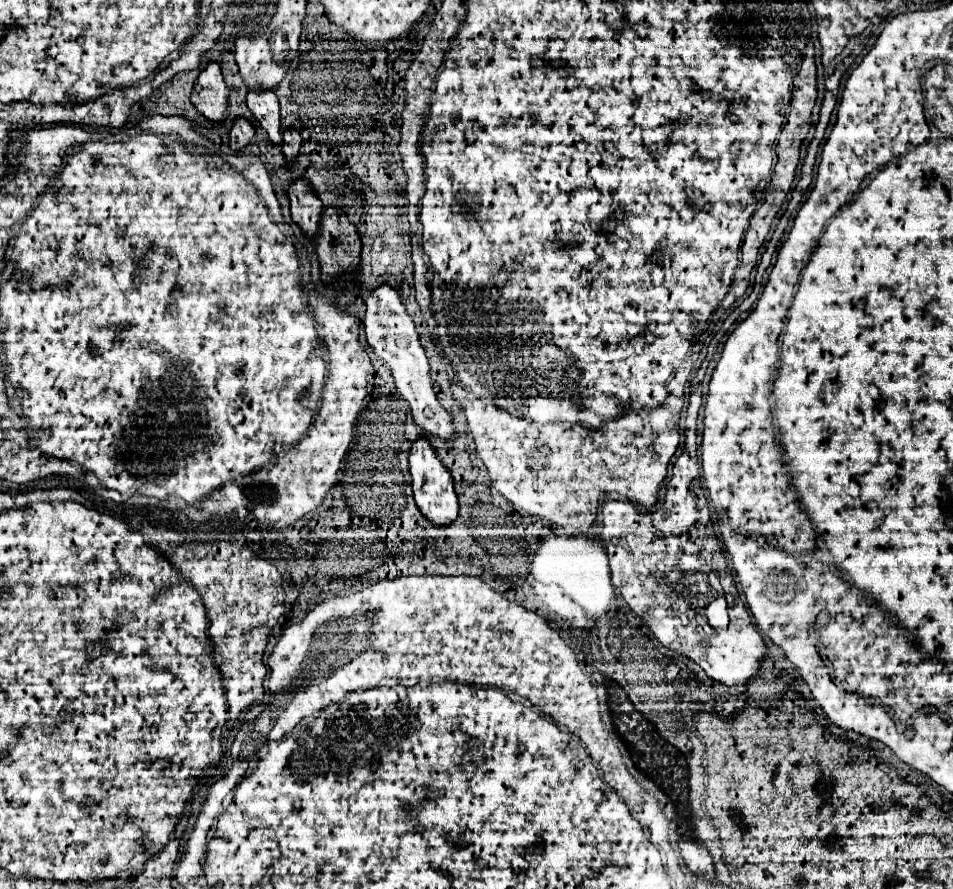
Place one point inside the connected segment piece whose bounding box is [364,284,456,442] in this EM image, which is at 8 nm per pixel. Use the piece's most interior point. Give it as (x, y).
(389, 330)

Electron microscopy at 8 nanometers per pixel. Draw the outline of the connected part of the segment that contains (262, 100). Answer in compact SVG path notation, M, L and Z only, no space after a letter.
M272 90L262 92L248 92L246 104L254 118L260 122L260 126L268 132L268 142L280 144L282 132L280 132L280 104Z

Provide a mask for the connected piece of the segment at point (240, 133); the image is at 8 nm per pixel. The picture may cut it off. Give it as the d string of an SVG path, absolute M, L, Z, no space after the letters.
M240 118L240 120L234 122L234 126L230 130L230 148L234 152L240 152L240 150L244 150L252 142L252 138L254 138L252 124L248 120Z

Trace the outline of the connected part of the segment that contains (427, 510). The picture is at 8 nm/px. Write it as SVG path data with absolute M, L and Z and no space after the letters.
M418 438L410 450L410 474L412 474L412 488L414 500L424 518L428 518L436 526L448 526L458 518L458 498L454 494L454 482L450 472L442 466L436 452L428 444L426 438Z

